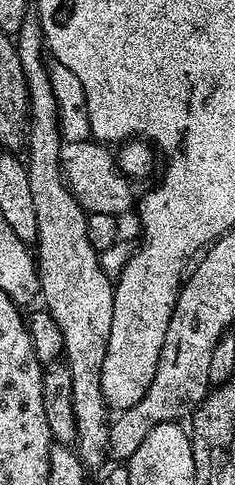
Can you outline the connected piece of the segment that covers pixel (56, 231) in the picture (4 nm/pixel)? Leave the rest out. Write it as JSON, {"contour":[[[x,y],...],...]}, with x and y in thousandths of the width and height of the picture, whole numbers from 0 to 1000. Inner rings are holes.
{"contour":[[[119,35],[72,74],[89,142],[115,161],[123,214],[123,268],[106,297],[106,334],[123,357],[123,392],[140,396],[140,423],[157,437],[157,489],[140,524],[166,563],[174,625],[200,631],[251,691],[268,697],[277,746],[311,786],[302,825],[319,854],[315,928],[370,967],[460,953],[464,854],[447,808],[430,802],[430,761],[464,720],[464,678],[481,678],[485,581],[447,567],[421,544],[426,520],[379,505],[370,478],[374,437],[285,388],[268,351],[251,346],[251,214],[234,204],[243,181],[191,120],[183,60],[149,35]]]}

